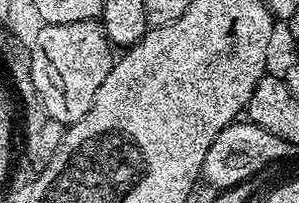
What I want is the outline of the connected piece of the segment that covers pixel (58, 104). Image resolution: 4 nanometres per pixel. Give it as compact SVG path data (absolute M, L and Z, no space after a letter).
M100 20L86 22L66 22L65 24L44 24L30 40L32 54L31 91L42 100L43 115L49 120L57 120L65 126L78 122L94 106L94 98L98 94L102 82L106 82L106 74L110 74L114 63L114 45L109 40L103 23Z

